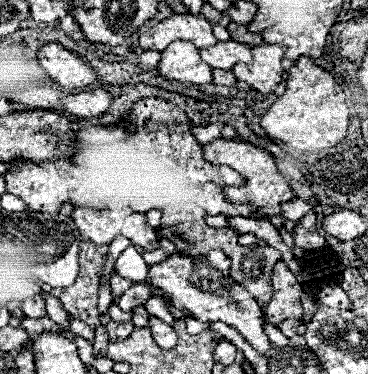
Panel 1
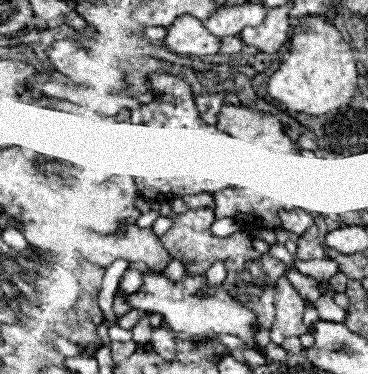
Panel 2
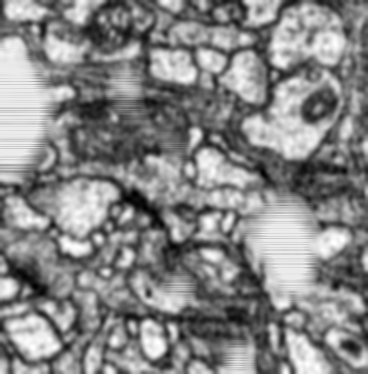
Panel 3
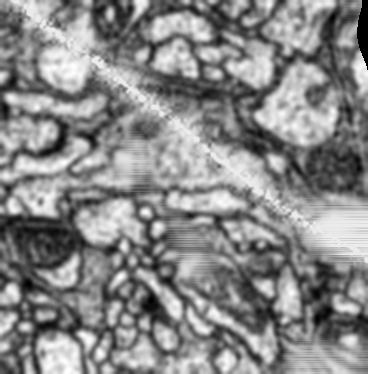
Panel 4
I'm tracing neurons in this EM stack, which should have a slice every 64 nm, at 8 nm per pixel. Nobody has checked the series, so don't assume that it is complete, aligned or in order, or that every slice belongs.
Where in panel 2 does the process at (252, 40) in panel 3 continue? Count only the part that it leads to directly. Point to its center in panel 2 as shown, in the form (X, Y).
(178, 2)

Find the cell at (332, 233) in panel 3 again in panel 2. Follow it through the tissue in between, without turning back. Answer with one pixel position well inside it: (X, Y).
(347, 241)

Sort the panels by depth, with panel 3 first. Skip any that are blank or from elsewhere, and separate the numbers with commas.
3, 4, 1, 2

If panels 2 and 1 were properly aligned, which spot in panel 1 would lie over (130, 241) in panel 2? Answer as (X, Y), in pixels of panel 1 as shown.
(128, 222)

